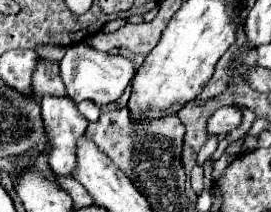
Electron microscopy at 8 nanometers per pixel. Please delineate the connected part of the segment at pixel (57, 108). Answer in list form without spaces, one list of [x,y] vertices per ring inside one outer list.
[[[44,95],[40,99],[42,119],[52,141],[48,165],[58,175],[70,175],[76,163],[76,141],[86,131],[88,119],[80,115],[76,103],[64,97]]]

